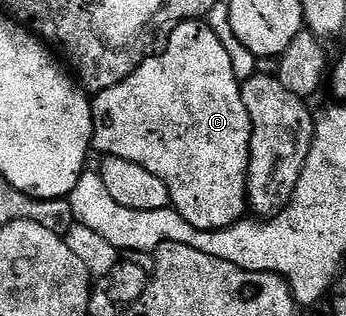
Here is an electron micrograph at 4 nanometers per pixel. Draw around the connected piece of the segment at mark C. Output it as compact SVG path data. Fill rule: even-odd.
M187 19L173 24L174 32L168 40L168 50L163 55L154 55L152 62L141 63L135 66L134 72L120 81L120 85L112 85L112 89L104 89L93 96L94 109L94 142L93 150L103 151L106 157L120 157L124 161L132 161L132 165L140 165L148 169L168 185L170 194L170 207L178 211L188 225L192 225L197 231L200 229L224 229L231 227L233 223L243 218L248 211L246 198L246 178L248 177L248 161L250 160L250 142L252 141L252 121L248 117L248 109L244 109L244 97L242 96L242 83L232 73L232 57L228 57L228 49L224 49L221 35L212 33L209 22L197 19Z

